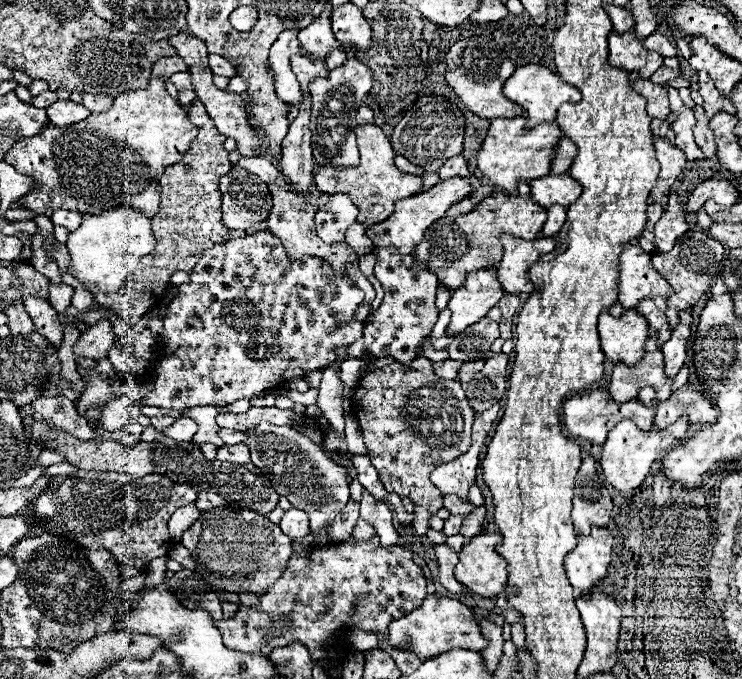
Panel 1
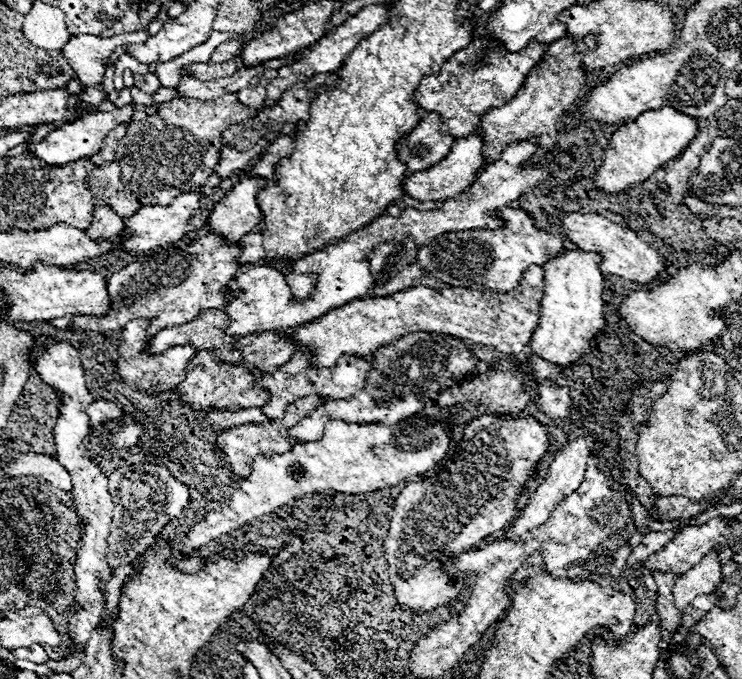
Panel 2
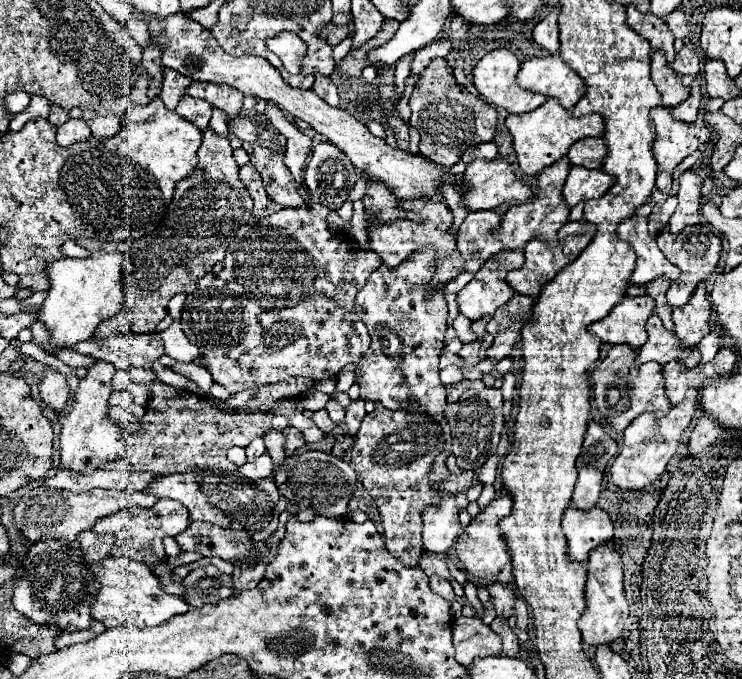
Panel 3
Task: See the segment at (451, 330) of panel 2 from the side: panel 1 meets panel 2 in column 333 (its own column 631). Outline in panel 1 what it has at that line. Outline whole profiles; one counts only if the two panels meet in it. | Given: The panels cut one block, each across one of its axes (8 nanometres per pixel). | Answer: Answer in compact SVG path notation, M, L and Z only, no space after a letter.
M626 310L620 318L602 312L598 320L598 334L602 340L602 352L610 362L634 366L640 356L644 356L648 322L636 310Z

